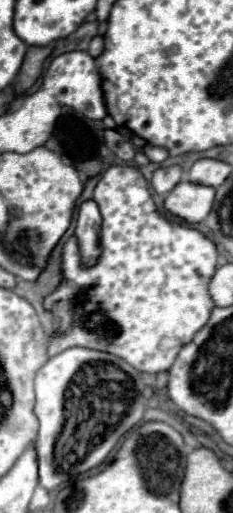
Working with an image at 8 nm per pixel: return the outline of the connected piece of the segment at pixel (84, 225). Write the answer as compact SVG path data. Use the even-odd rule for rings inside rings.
M94 199L84 201L78 209L78 221L76 221L76 231L74 231L80 243L84 265L92 265L100 255L100 245L98 245L100 225L102 225L102 217L100 217L100 209L96 201Z

